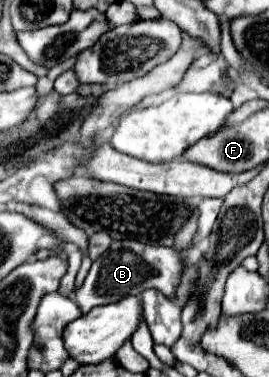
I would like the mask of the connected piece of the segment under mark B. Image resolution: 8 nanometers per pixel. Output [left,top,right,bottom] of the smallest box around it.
[75,239,181,313]

